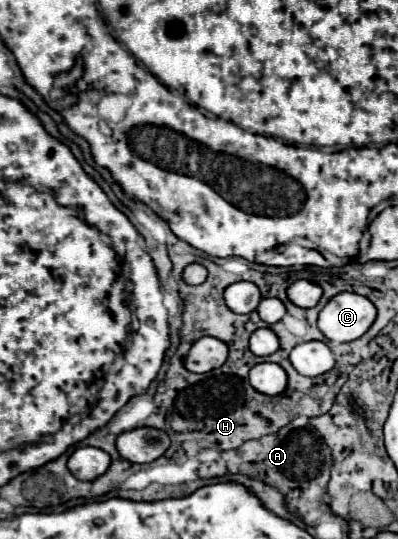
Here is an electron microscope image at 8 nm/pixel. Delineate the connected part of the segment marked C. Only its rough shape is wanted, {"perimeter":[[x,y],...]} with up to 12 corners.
{"perimeter":[[341,292],[319,312],[331,342],[353,342],[375,322],[377,308]]}

